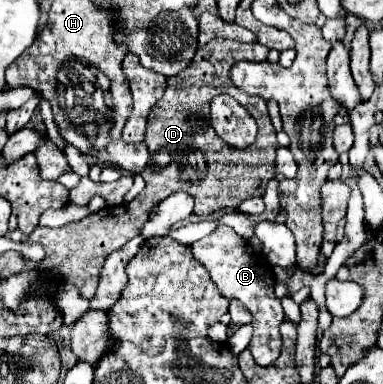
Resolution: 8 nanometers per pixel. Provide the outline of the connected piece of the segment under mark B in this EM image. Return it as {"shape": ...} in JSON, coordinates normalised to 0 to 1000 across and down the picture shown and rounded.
{"shape":[[[572,589],[546,615],[499,635],[504,672],[546,703],[551,729],[577,755],[577,766],[587,776],[619,776],[640,802],[655,807],[655,818],[661,818],[661,880],[650,891],[650,906],[661,917],[666,943],[697,953],[697,948],[713,948],[734,922],[728,844],[744,833],[744,818],[739,818],[734,786],[713,766],[718,719],[713,719],[708,688],[687,682],[681,661],[645,667],[634,646],[640,646],[640,625],[624,620],[614,609],[614,599],[598,589]]]}

